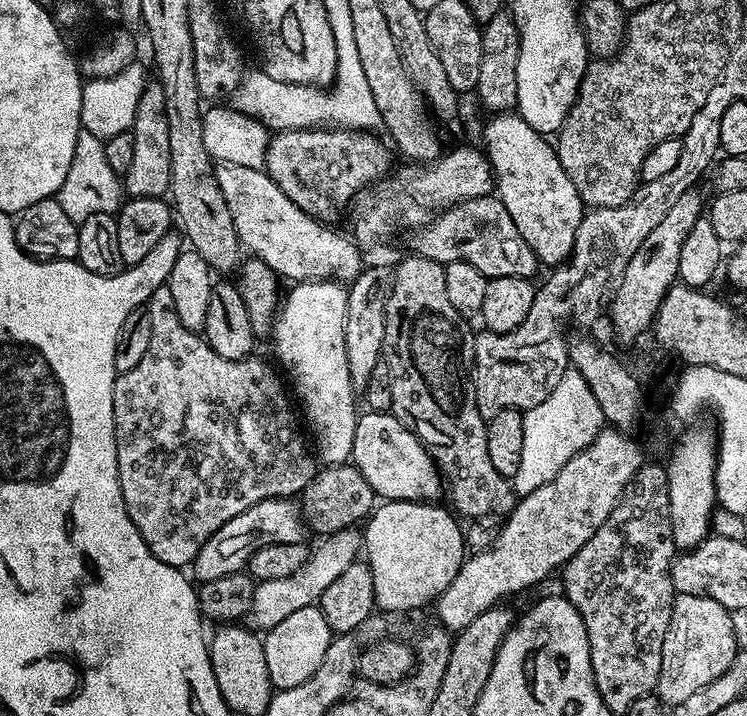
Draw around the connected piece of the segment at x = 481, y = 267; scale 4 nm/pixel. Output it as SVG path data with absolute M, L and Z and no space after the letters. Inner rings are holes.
M495 194L470 198L466 202L445 208L416 234L415 251L442 265L450 262L470 262L470 266L474 266L474 270L478 270L483 276L489 278L505 276L523 280L535 277L536 268L538 269L534 250L526 246L526 238L518 234L514 218L510 218L506 206L502 206L500 197Z

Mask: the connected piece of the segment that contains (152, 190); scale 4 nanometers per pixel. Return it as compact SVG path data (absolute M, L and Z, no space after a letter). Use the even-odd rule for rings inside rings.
M145 83L140 92L136 117L130 130L134 134L134 159L130 165L130 170L122 177L123 191L132 198L167 197L172 186L170 122L166 116L166 98L161 83Z

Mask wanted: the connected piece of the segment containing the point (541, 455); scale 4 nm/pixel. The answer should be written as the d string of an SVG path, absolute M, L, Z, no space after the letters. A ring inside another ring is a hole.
M569 366L558 381L558 386L550 390L550 398L546 402L538 402L538 406L524 412L522 426L522 462L518 466L518 474L511 477L512 487L517 497L538 490L546 482L550 482L605 427L606 421L594 394L590 394L590 386L586 386L586 378Z

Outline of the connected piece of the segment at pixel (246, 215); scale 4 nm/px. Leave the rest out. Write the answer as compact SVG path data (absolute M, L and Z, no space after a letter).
M219 162L216 164L216 177L218 186L222 186L222 194L226 194L226 206L230 206L230 218L234 218L234 230L241 245L247 251L249 248L253 257L266 262L277 277L285 281L288 279L288 282L351 282L361 272L361 249L355 239L347 235L344 237L342 233L332 229L335 227L294 206L294 202L290 202L290 198L282 194L267 171L238 166L235 162Z

